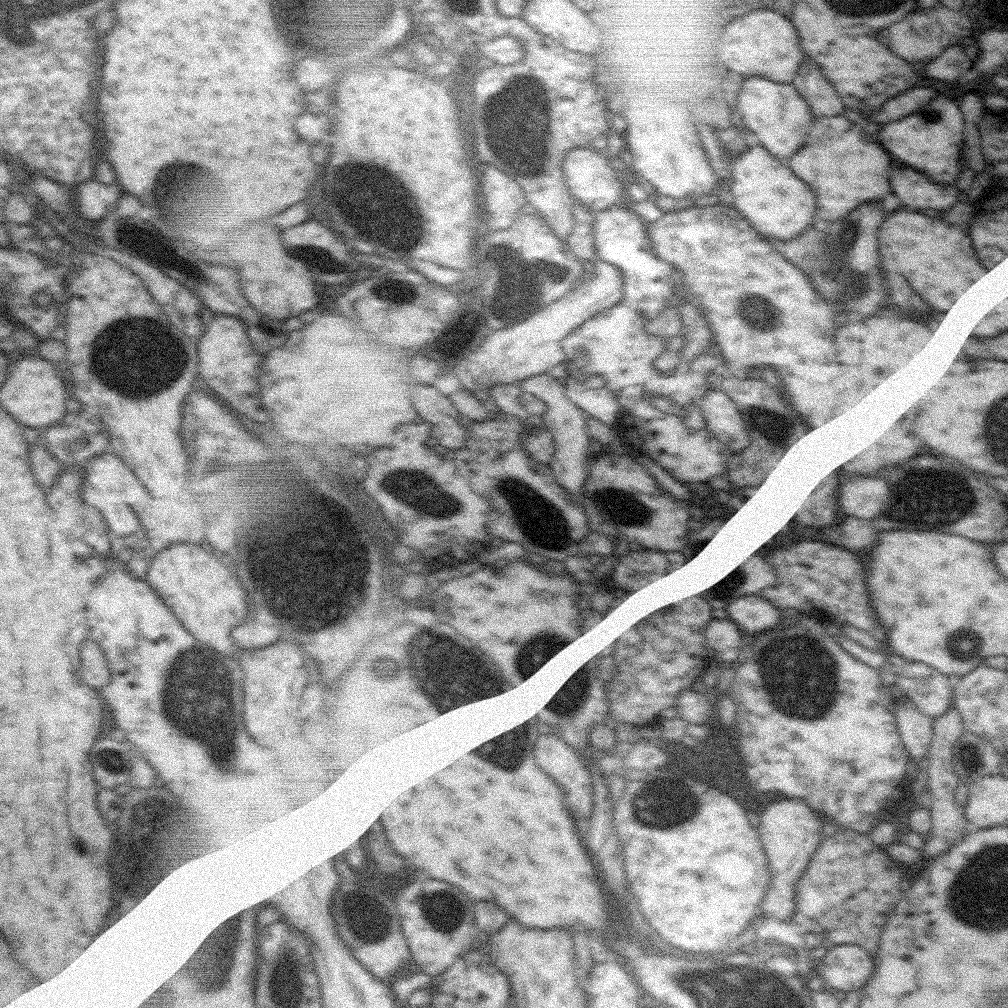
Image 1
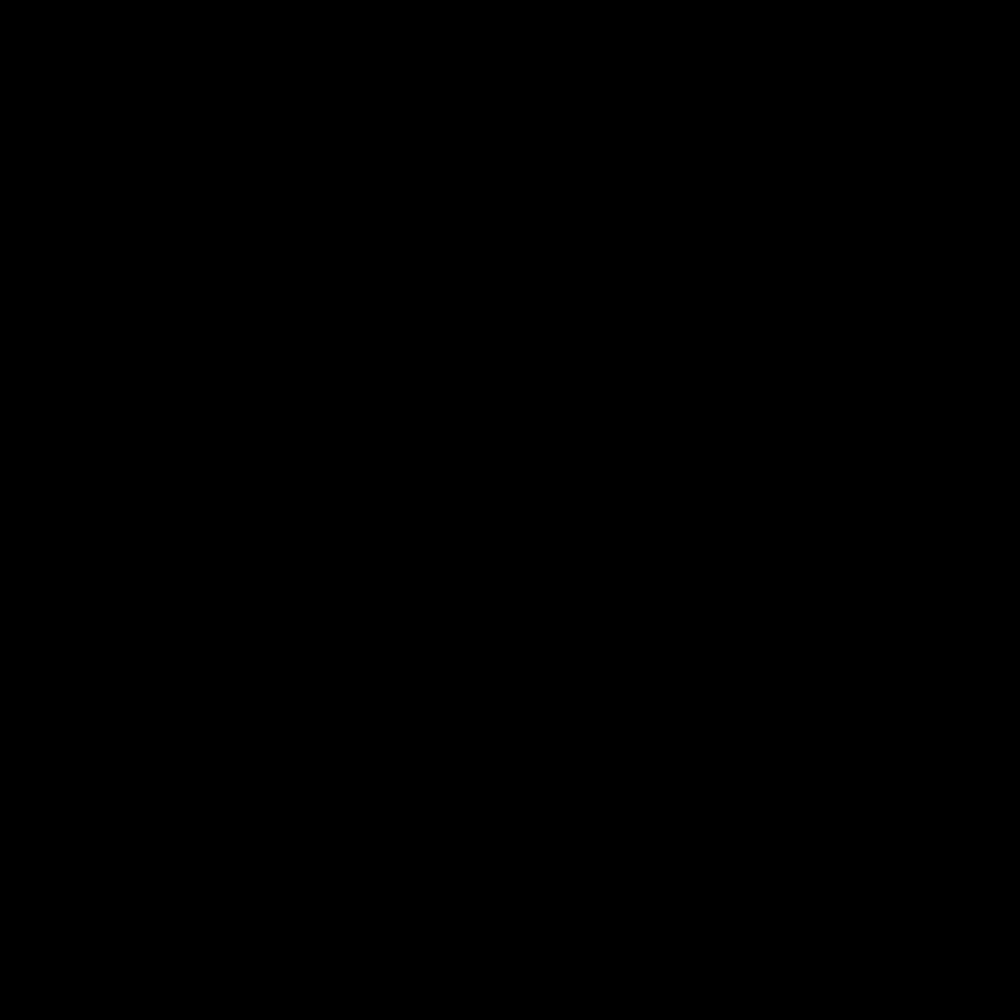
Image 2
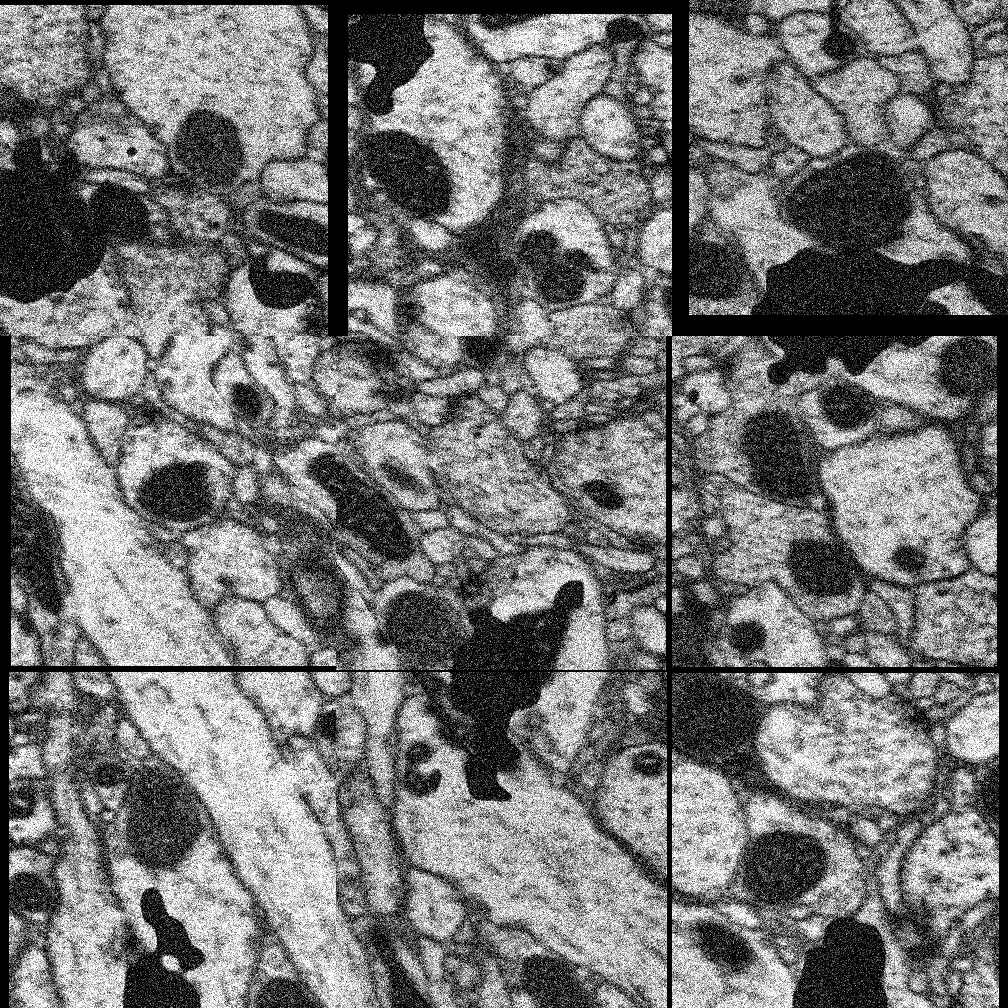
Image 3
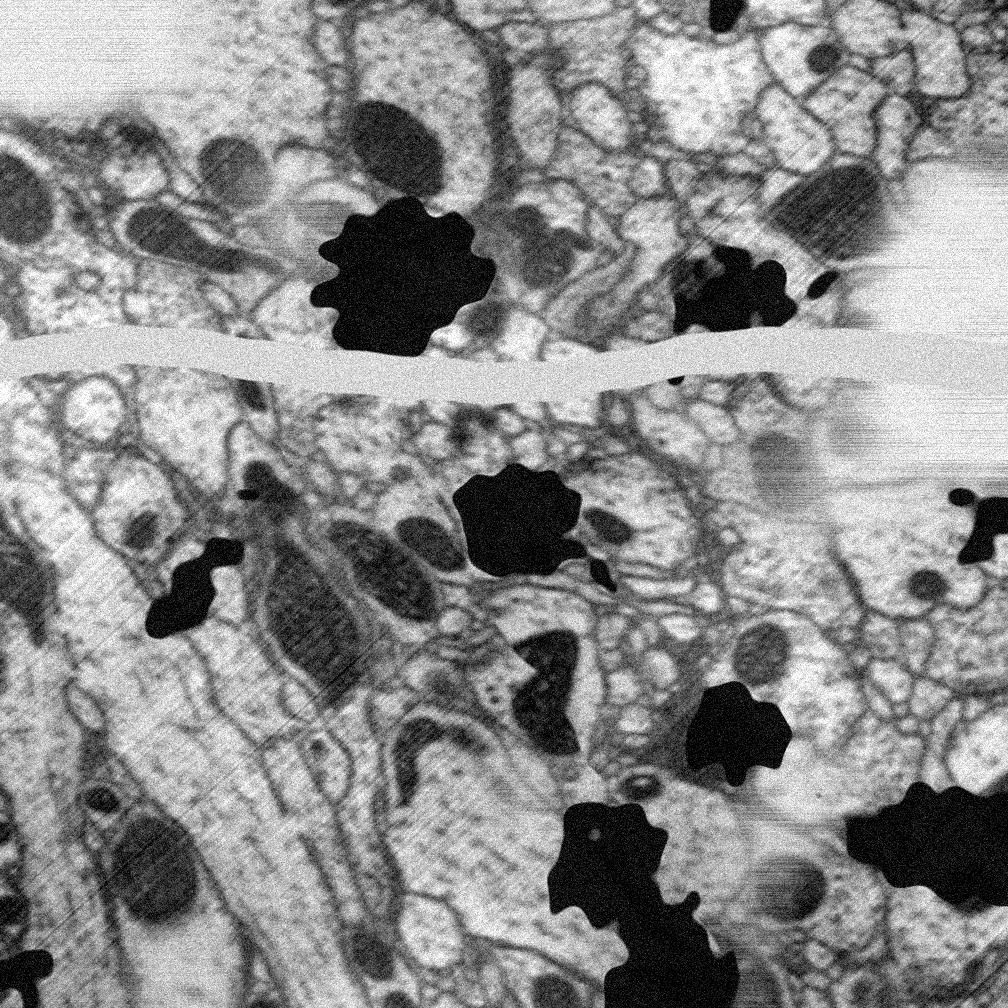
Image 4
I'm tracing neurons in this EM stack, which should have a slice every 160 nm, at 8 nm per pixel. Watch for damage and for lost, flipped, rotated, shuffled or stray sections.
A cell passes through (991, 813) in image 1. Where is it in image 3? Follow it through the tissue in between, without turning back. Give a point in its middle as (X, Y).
(993, 724)

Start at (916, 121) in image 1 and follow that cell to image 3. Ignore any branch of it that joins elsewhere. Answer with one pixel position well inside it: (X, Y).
(944, 38)

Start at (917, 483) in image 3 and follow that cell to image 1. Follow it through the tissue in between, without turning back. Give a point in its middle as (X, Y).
(943, 601)

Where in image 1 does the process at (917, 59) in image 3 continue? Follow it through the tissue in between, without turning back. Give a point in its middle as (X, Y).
(910, 102)

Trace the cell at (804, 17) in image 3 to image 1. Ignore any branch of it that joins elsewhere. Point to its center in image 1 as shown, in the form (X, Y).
(778, 113)

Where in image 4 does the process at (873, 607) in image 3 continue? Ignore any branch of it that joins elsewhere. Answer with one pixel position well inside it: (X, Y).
(880, 636)

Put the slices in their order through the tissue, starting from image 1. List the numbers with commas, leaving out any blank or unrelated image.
1, 4, 3

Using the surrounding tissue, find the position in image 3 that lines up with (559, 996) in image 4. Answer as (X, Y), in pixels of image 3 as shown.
(555, 982)

